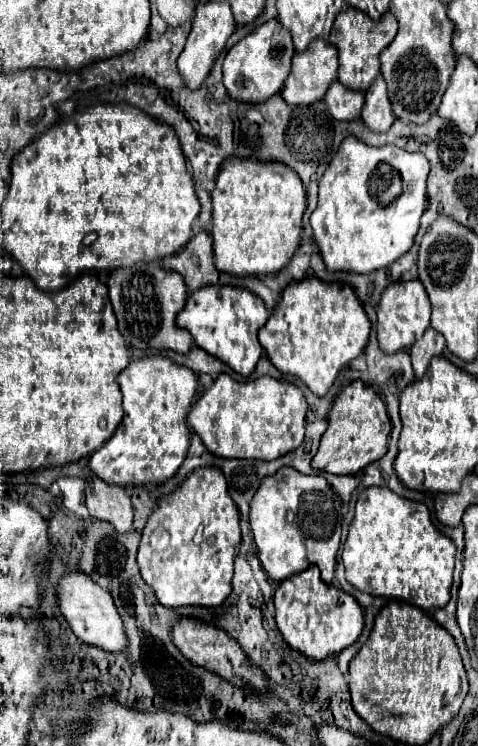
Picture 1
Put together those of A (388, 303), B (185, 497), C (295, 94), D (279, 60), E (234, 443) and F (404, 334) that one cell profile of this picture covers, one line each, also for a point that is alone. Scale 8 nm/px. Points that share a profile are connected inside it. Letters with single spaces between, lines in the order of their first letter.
A F
B
C
D
E

